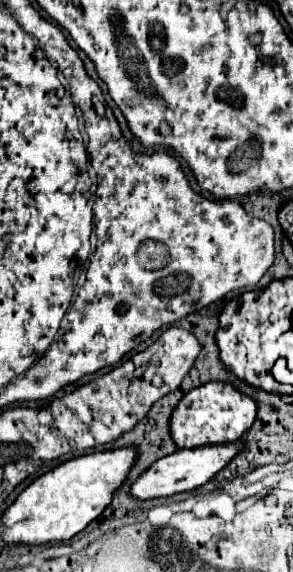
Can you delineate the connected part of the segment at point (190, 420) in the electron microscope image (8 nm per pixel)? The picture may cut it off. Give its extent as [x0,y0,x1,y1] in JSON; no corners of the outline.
[170,381,256,449]

